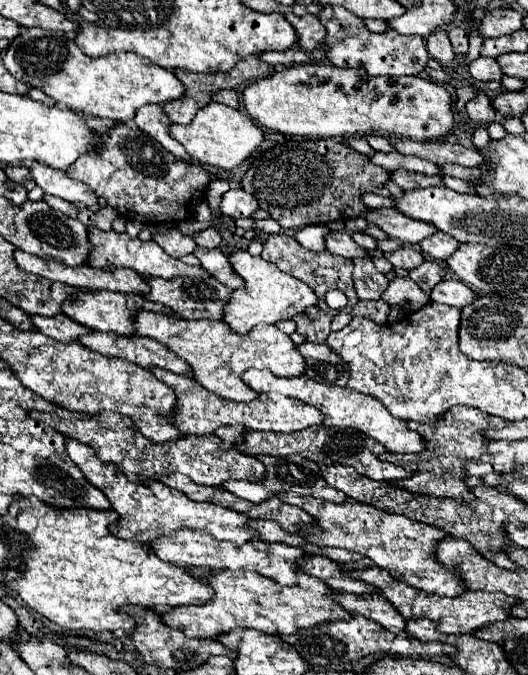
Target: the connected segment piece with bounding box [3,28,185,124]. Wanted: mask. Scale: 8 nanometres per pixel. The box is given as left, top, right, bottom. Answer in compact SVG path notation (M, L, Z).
M25 28L21 38L11 40L5 56L5 68L23 84L43 90L59 106L79 114L107 118L113 122L129 122L143 104L161 104L181 100L183 84L177 76L137 54L107 54L89 58L77 44L73 34L61 34L41 28Z

